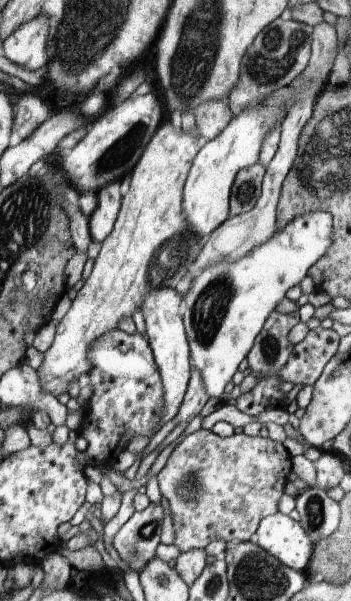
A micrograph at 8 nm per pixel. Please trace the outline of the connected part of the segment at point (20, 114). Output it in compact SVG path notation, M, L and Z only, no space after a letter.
M22 93L17 100L16 137L29 138L50 117L49 108L37 95Z

